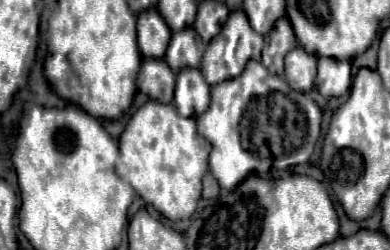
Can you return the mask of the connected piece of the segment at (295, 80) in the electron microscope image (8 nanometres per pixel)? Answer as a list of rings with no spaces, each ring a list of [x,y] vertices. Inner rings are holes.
[[[302,47],[286,55],[286,81],[294,91],[312,91],[316,77],[316,57],[308,55]]]

